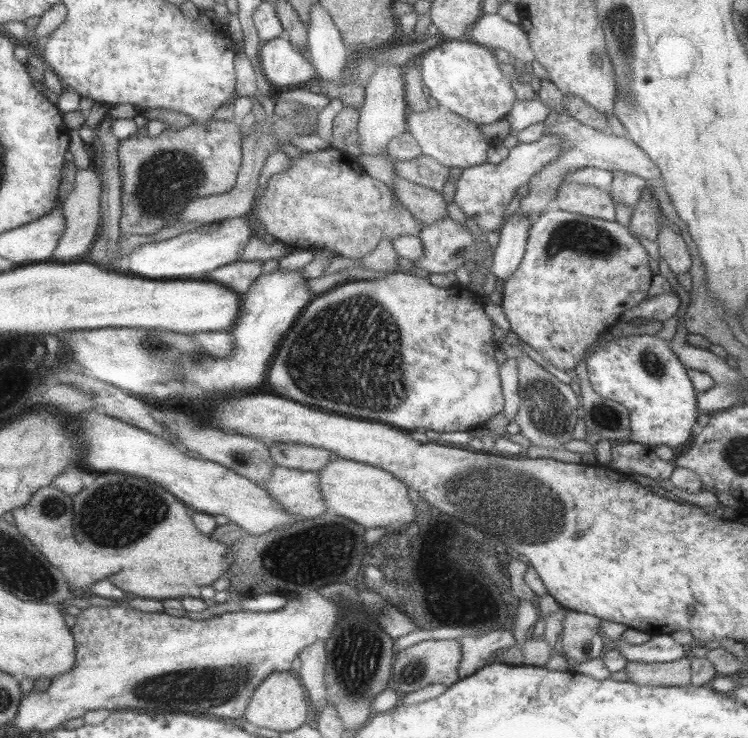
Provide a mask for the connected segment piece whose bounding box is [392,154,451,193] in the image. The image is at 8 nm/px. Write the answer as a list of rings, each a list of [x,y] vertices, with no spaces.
[[[424,154],[408,161],[394,161],[392,164],[396,170],[395,173],[400,178],[441,193],[451,169]]]

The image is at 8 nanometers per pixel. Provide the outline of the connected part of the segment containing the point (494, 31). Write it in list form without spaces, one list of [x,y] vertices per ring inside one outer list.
[[[482,14],[463,38],[491,51],[498,48],[505,50],[511,56],[512,62],[517,64],[518,69],[525,66],[531,69],[535,60],[526,32],[518,24],[512,24],[498,14]]]

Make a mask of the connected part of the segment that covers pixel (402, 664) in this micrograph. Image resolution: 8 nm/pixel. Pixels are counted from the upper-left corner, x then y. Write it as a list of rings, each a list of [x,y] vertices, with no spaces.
[[[430,639],[406,648],[396,654],[396,662],[392,667],[392,684],[402,695],[420,690],[428,684],[440,683],[447,686],[454,684],[458,679],[458,667],[461,659],[462,647],[456,639]]]

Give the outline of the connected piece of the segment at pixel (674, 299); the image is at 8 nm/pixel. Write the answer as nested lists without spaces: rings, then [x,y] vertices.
[[[676,291],[649,296],[641,300],[635,307],[625,310],[621,314],[620,320],[634,323],[636,320],[655,319],[665,323],[668,318],[672,318],[676,314],[679,306],[680,299]]]

